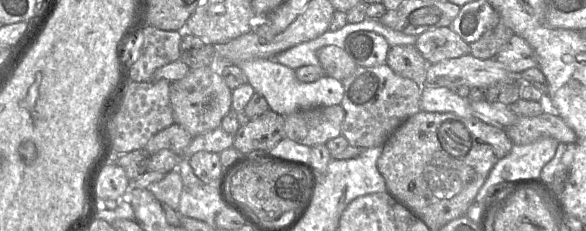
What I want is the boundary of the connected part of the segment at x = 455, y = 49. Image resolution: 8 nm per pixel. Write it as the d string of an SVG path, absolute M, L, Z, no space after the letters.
M440 27L417 36L415 47L430 64L470 53L470 46L450 27Z

